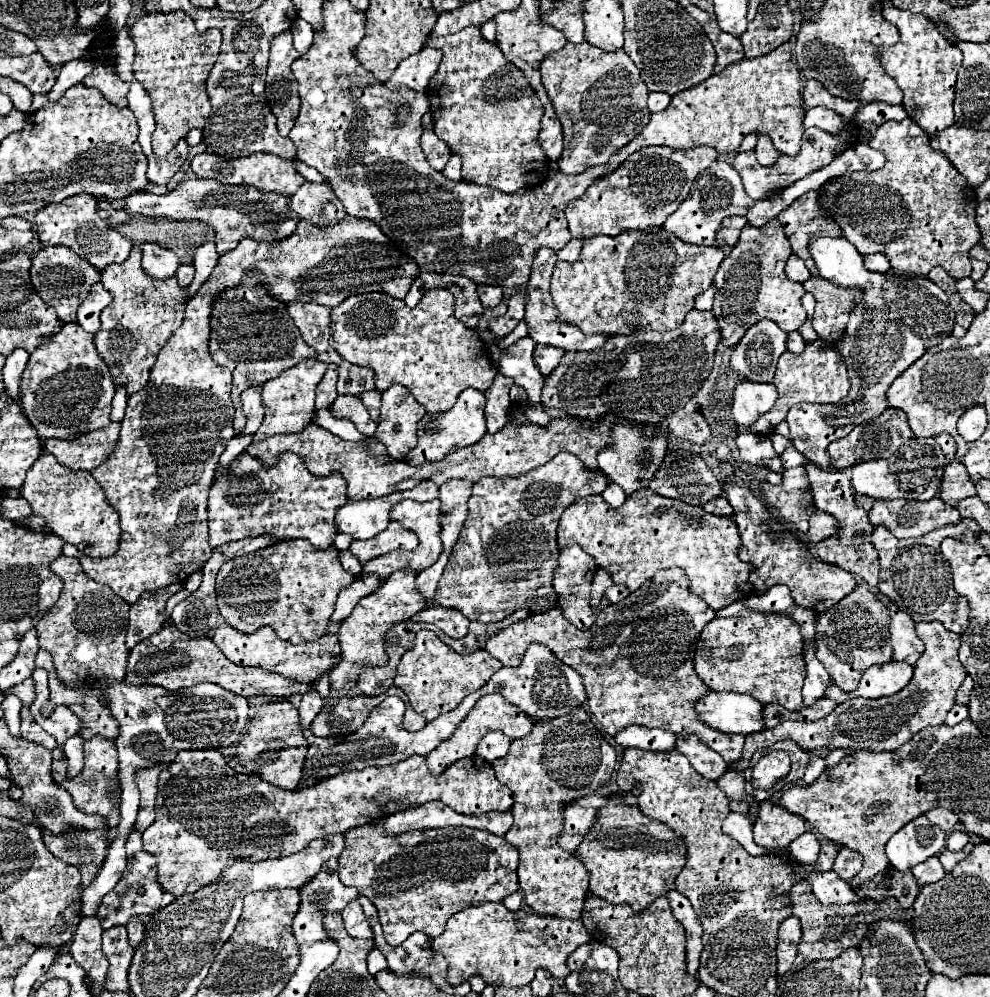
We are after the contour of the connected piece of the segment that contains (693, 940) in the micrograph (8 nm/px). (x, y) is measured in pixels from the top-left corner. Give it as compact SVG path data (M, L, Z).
M671 891L671 895L667 895L667 899L671 903L671 911L673 911L675 919L685 927L685 933L687 933L687 973L697 975L703 927L699 925L699 919L697 919L691 903L681 893Z

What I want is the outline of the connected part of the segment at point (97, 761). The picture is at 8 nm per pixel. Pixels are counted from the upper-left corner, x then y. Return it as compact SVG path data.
M95 735L89 741L85 741L85 769L75 779L67 779L65 777L67 775L67 759L63 757L63 751L59 747L53 749L51 775L53 775L53 781L57 785L61 785L61 787L65 787L69 791L69 795L73 797L75 807L79 807L79 811L109 817L109 825L117 827L119 809L109 799L109 789L119 783L119 779L117 779L117 749L115 749L115 741L111 743L109 739L99 739L99 735Z

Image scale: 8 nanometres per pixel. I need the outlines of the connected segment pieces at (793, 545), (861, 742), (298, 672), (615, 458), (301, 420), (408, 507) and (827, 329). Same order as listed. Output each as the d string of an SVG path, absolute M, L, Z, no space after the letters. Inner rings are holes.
M725 485L725 495L735 509L735 523L741 535L739 559L753 565L751 585L755 587L755 595L761 595L763 591L767 591L767 587L781 583L791 589L791 597L797 605L821 613L833 607L857 587L857 581L851 573L843 571L837 565L815 559L809 553L809 545L805 545L805 541L797 537L783 519L777 519L773 513L769 513L763 501L749 487Z
M917 623L917 635L925 643L925 653L915 663L915 675L903 691L889 695L887 699L849 699L833 709L831 715L807 723L807 721L783 721L781 725L751 733L745 737L745 747L741 761L733 765L733 771L743 773L743 763L747 765L757 749L767 749L777 741L795 741L803 751L833 751L833 749L867 749L867 751L895 751L907 743L915 733L929 725L941 725L947 711L955 705L955 693L967 677L967 671L957 659L961 635L947 631L941 623Z
M223 623L221 627L217 627L211 633L211 639L215 645L219 645L219 649L225 653L225 657L237 665L263 667L265 671L271 671L271 673L277 673L277 675L283 675L287 679L307 683L307 685L315 683L319 679L319 675L329 673L333 667L333 657L337 655L337 635L335 633L327 633L325 637L311 641L311 643L293 645L289 641L279 639L271 627L263 627L263 629L247 635L247 633L233 629L231 625Z
M613 425L611 429L611 443L607 449L603 449L597 459L599 459L599 469L609 475L613 479L613 483L617 483L625 495L631 495L637 489L645 489L647 483L653 479L655 471L663 465L663 457L665 457L665 449L667 449L667 435L657 435L653 439L643 439L641 435L643 427L627 427L627 425ZM649 451L651 455L651 463L647 467L639 467L637 457L641 453Z
M305 359L297 363L295 367L283 371L279 377L267 381L263 385L263 403L265 403L265 421L259 427L259 431L253 435L253 441L263 441L277 433L299 433L303 431L315 413L315 389L321 381L321 377L327 371L327 363Z
M433 499L433 501L427 501L427 503L417 503L417 501L401 501L401 503L397 503L393 507L393 511L391 511L391 519L403 523L407 529L417 533L419 549L413 549L413 551L391 551L389 555L375 557L373 561L367 561L363 565L363 573L377 573L381 577L381 581L385 581L393 571L403 569L403 567L411 567L415 571L423 571L423 569L431 567L439 559L439 555L443 551L441 537L439 537L439 531L441 531L439 515L441 515L441 501L439 499Z
M811 277L803 283L807 293L813 293L817 305L813 315L813 329L817 331L819 339L827 343L839 343L843 337L843 329L849 321L851 305L863 299L863 293L857 289L843 289L827 283L821 277Z

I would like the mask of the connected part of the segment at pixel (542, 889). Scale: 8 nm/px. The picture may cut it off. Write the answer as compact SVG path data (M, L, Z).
M577 707L567 717L559 717L547 723L537 723L527 737L515 739L511 743L507 757L497 759L493 763L497 779L513 791L515 803L519 807L525 807L525 809L513 809L515 823L505 835L505 839L507 843L519 849L519 869L517 869L519 887L525 895L527 905L535 913L551 915L551 917L565 917L565 919L581 917L583 903L589 893L589 871L585 869L585 865L579 861L579 857L573 851L563 851L557 843L559 831L563 831L563 815L565 815L563 805L569 805L571 801L577 801L585 795L593 795L599 787L603 787L611 779L615 771L615 763L617 763L615 749L597 731L589 713L583 707Z

